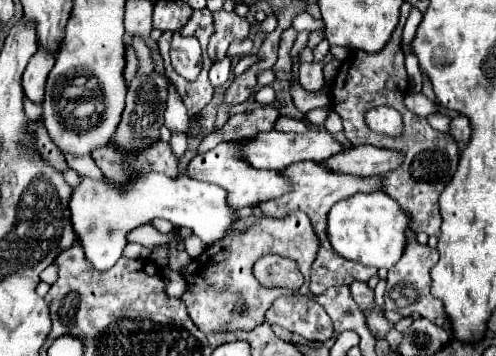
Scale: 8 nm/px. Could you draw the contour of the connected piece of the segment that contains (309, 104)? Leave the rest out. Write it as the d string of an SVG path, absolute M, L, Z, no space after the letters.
M294 84L292 88L294 88L294 90L290 90L292 102L294 102L296 108L298 108L300 112L304 112L304 114L310 112L310 110L314 110L314 108L322 108L322 106L326 106L326 104L332 102L328 88L322 90L320 94L312 94L312 92L304 90L300 84Z

